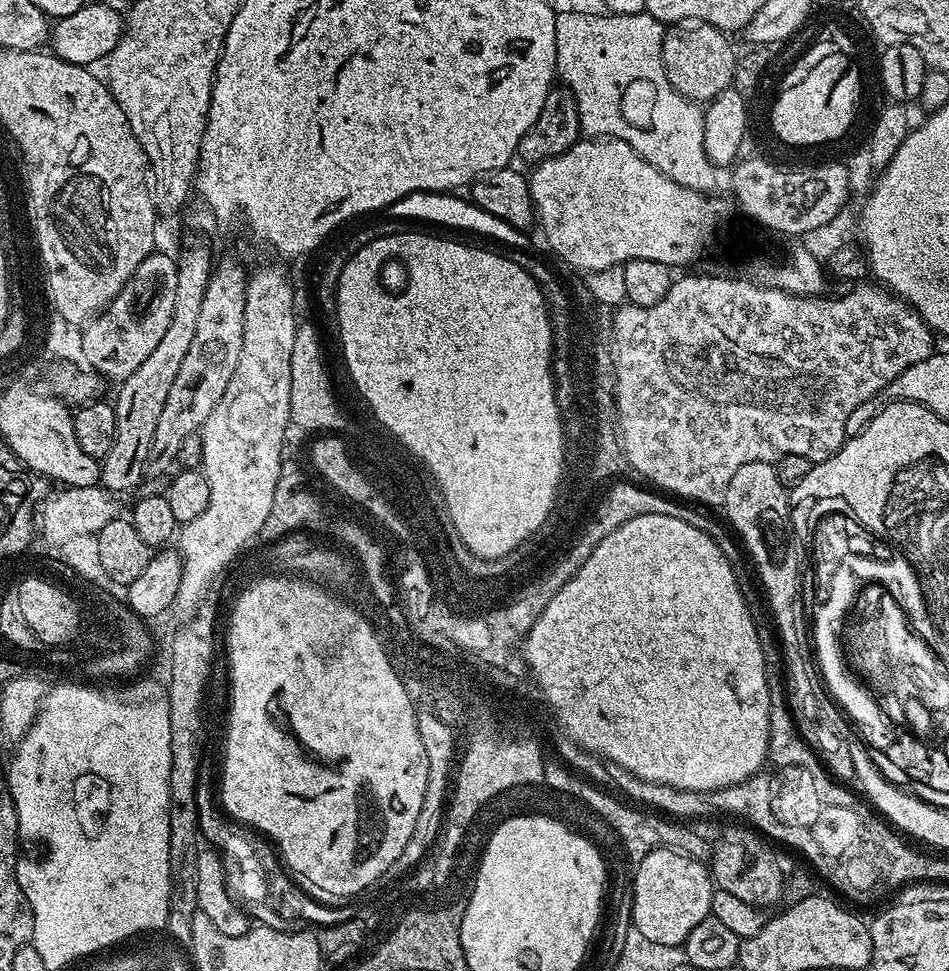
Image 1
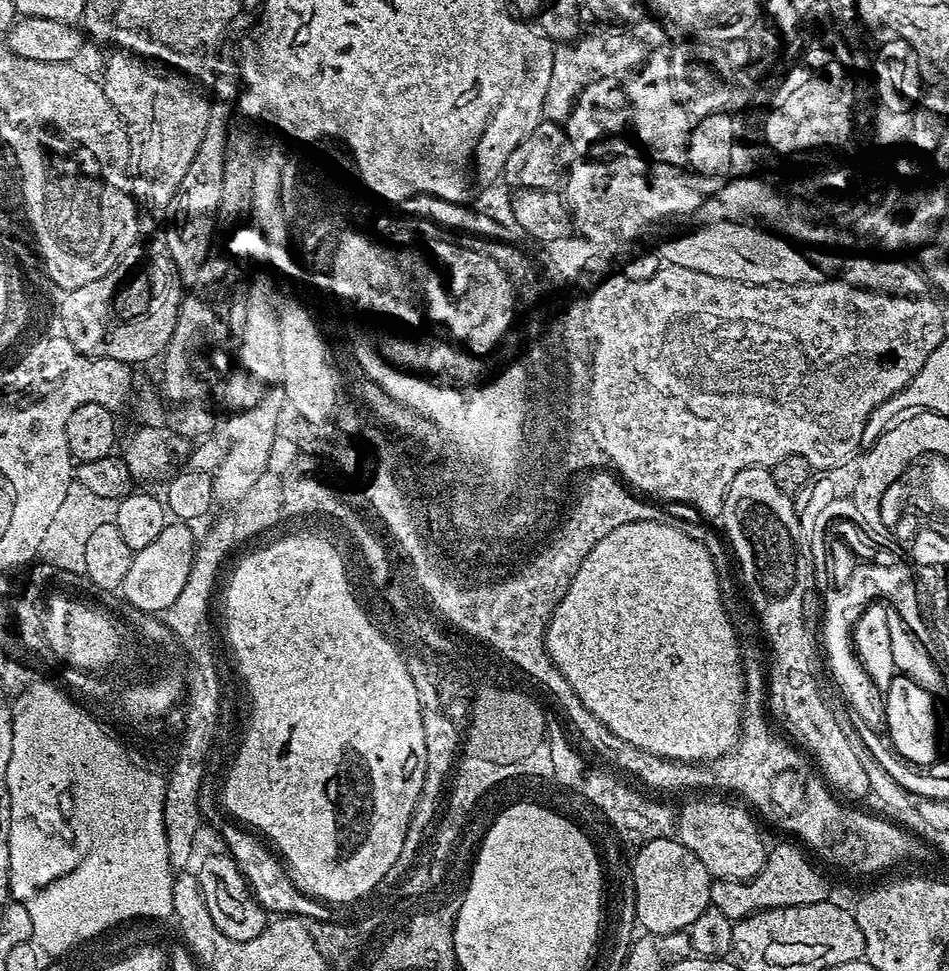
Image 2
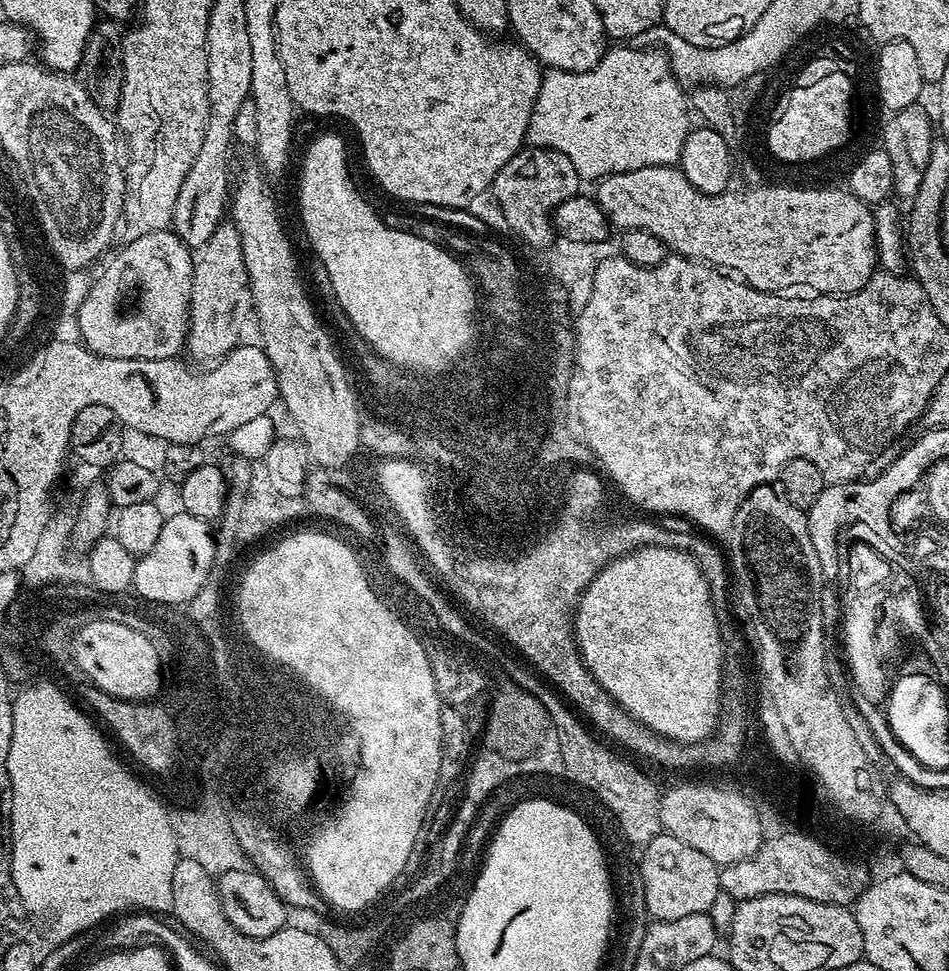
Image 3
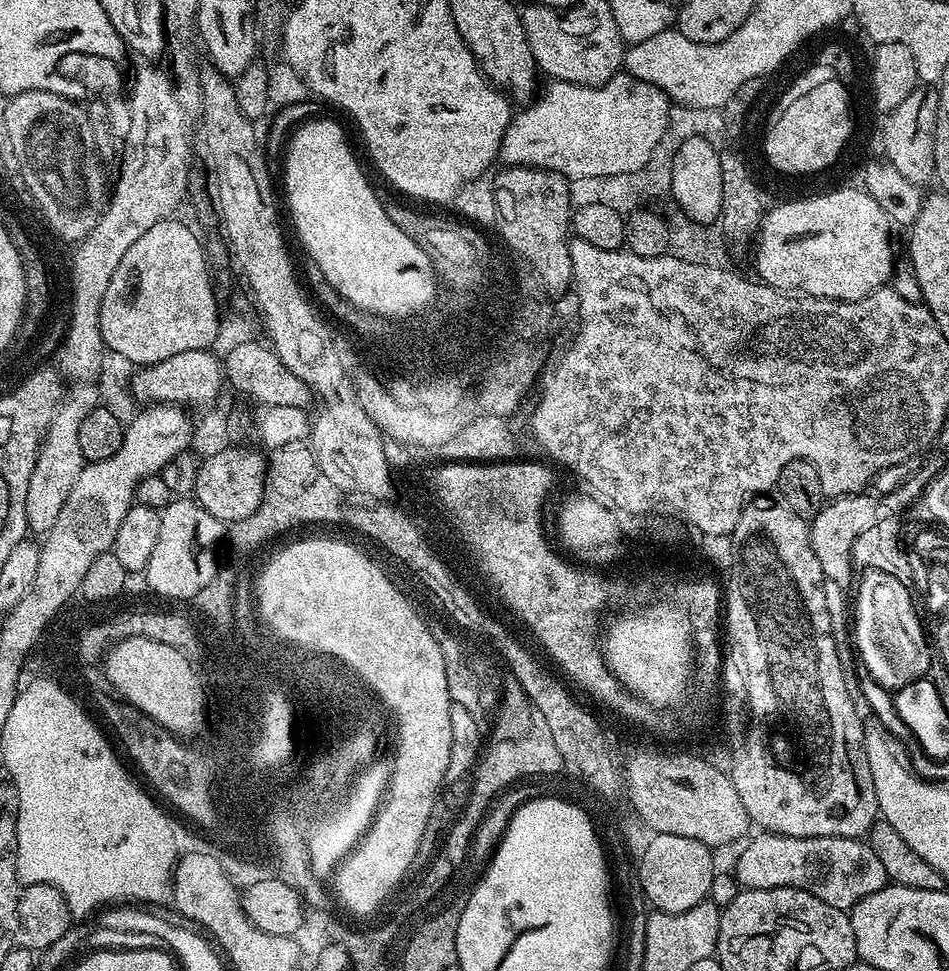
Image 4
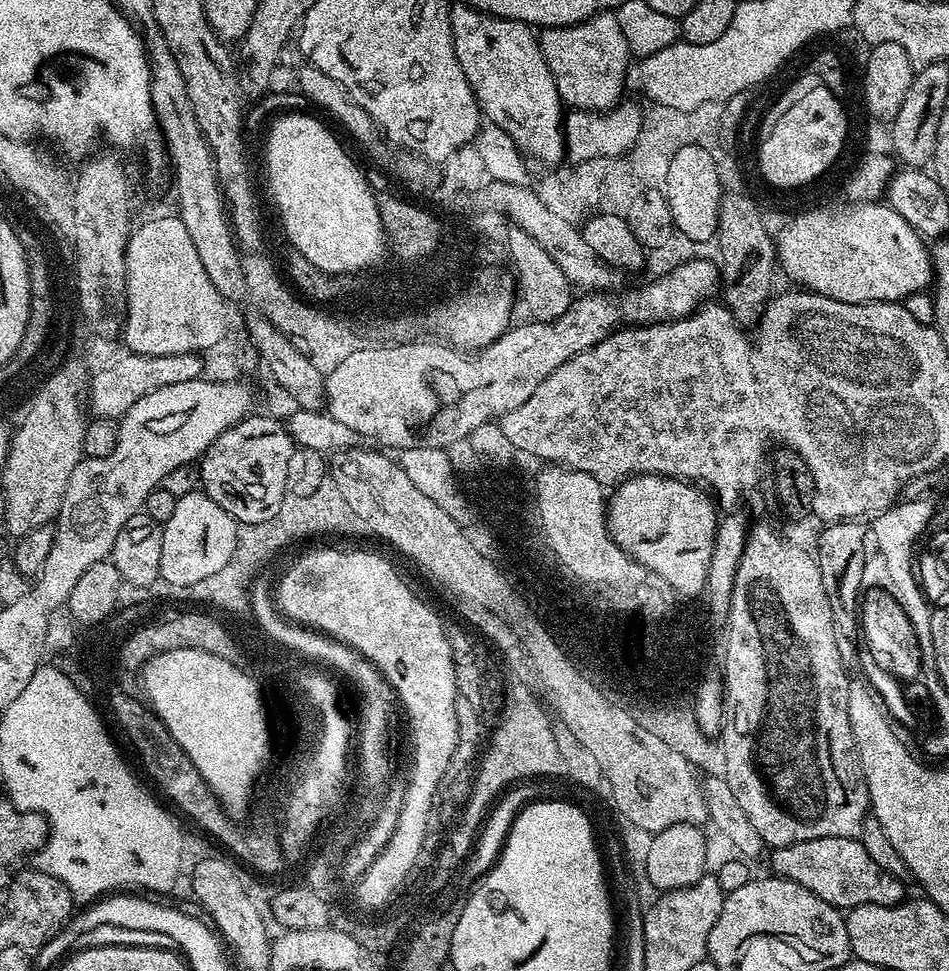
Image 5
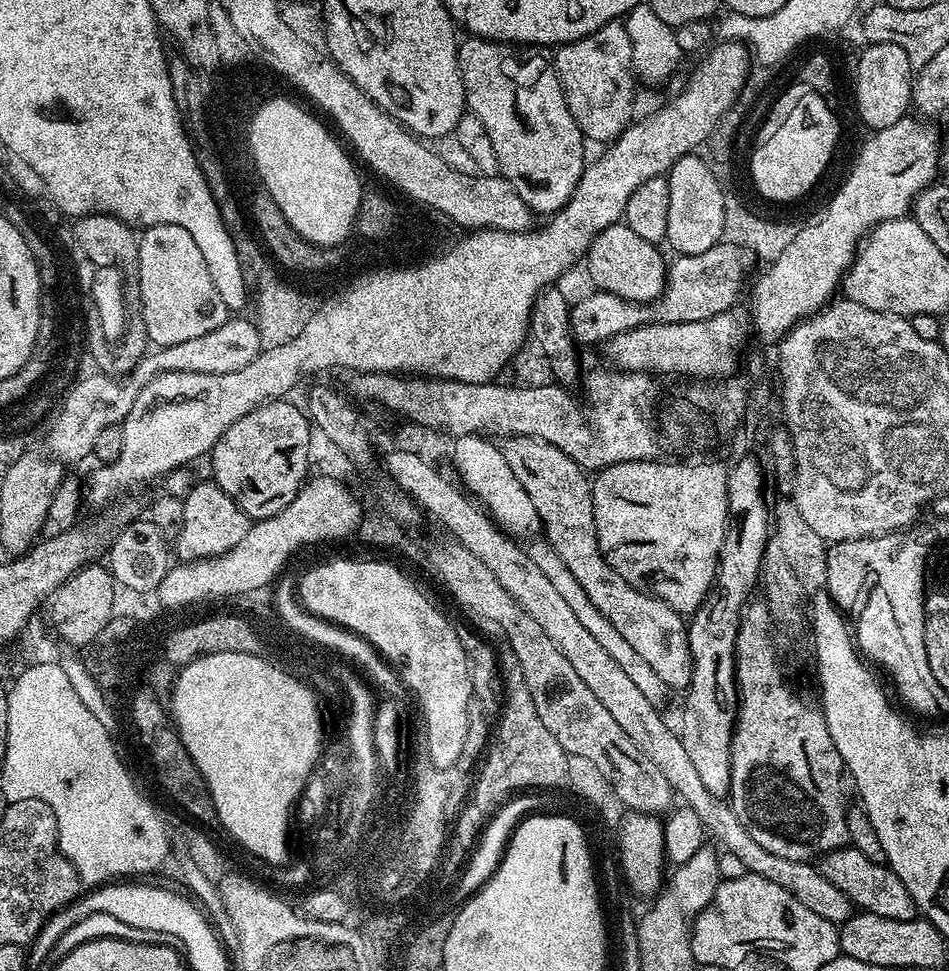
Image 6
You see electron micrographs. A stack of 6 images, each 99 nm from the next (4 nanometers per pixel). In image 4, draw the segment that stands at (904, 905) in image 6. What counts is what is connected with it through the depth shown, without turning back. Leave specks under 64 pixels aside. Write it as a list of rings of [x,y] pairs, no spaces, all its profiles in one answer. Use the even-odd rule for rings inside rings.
[[[765,831],[756,835],[760,836],[753,835],[743,845],[745,848],[741,850],[734,867],[734,875],[741,889],[797,888],[814,894],[814,898],[822,898],[822,902],[830,906],[850,910],[862,898],[890,883],[871,843],[855,836],[794,838]]]

